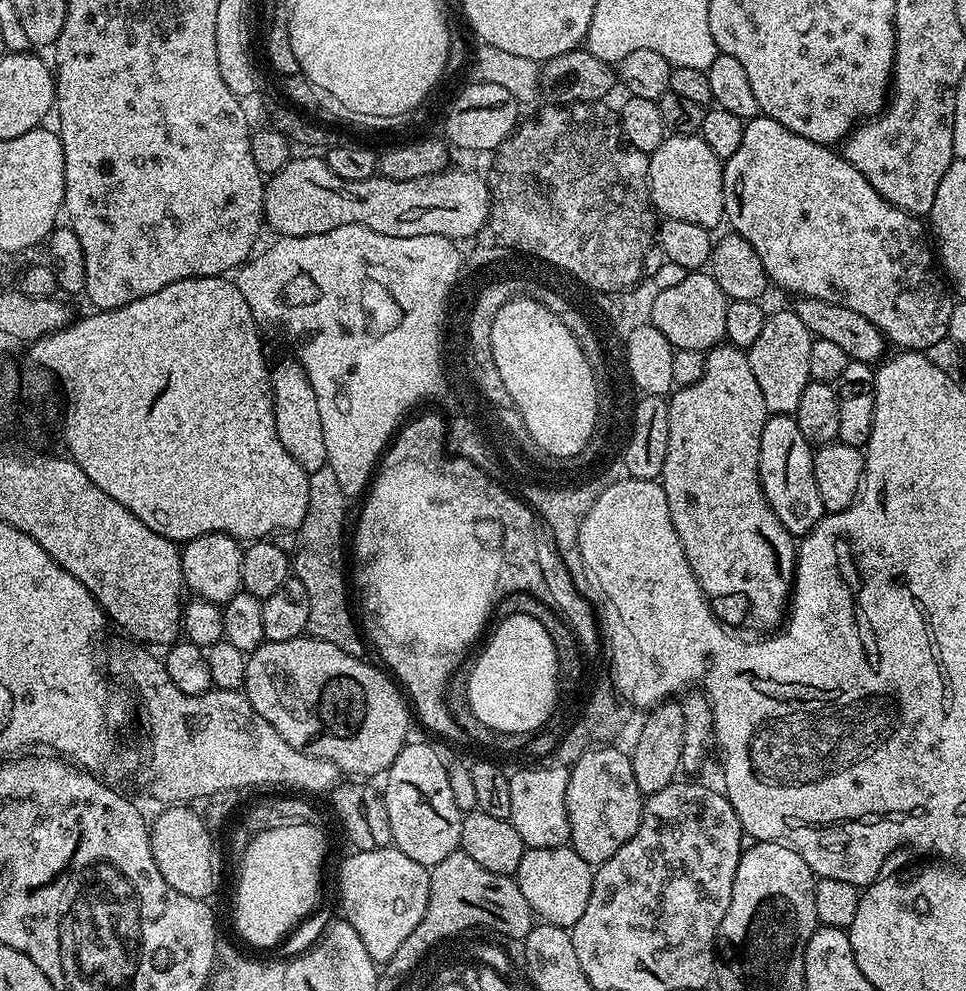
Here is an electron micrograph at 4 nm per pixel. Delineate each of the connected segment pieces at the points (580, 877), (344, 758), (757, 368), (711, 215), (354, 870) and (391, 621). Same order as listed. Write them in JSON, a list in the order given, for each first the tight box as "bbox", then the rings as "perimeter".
[{"bbox":[514,846,593,930],"perimeter":[[[570,846],[525,848],[514,879],[522,890],[522,898],[526,898],[533,913],[543,923],[571,930],[578,918],[582,918],[586,902],[590,902],[593,875],[593,865],[584,861]]]},{"bbox":[242,634,410,778],"perimeter":[[[307,634],[290,642],[269,640],[248,656],[242,691],[294,750],[326,758],[352,778],[379,777],[409,739],[410,708],[397,681],[366,661]]]},{"bbox":[747,311,813,416],"perimeter":[[[795,311],[776,312],[765,315],[762,334],[754,341],[754,346],[747,349],[750,370],[758,381],[758,390],[762,390],[762,402],[766,402],[766,410],[778,416],[790,416],[798,410],[798,402],[802,399],[802,390],[812,380],[810,374],[810,346],[813,334],[802,326]]]},{"bbox":[648,135,724,230],"perimeter":[[[665,135],[648,158],[648,194],[661,217],[716,230],[724,215],[724,166],[700,135]]]},{"bbox":[340,846,430,966],"perimeter":[[[394,846],[378,850],[356,850],[344,860],[340,868],[340,908],[343,919],[358,930],[366,954],[378,966],[387,965],[398,946],[414,934],[414,926],[422,922],[430,898],[429,869],[422,867],[414,858],[406,858]]]},{"bbox":[350,415,520,746],"perimeter":[[[443,415],[420,416],[417,420],[409,419],[397,431],[390,447],[383,453],[378,464],[378,471],[366,492],[368,505],[360,512],[360,521],[356,524],[356,545],[351,545],[350,576],[354,581],[354,592],[360,595],[358,608],[368,608],[368,617],[372,619],[372,629],[376,632],[376,640],[380,645],[375,649],[375,655],[388,656],[383,664],[389,673],[398,681],[399,687],[406,693],[410,701],[411,711],[420,719],[420,724],[428,732],[449,740],[452,746],[460,746],[460,728],[452,724],[452,716],[444,712],[444,700],[440,700],[440,692],[444,692],[444,680],[448,680],[448,672],[452,672],[452,664],[456,660],[464,660],[468,640],[481,639],[480,631],[488,624],[492,612],[497,611],[500,601],[506,597],[506,590],[514,589],[510,578],[510,512],[514,512],[514,504],[520,501],[519,495],[513,494],[503,483],[497,482],[479,466],[457,454],[444,453],[446,450],[446,421]]]}]

